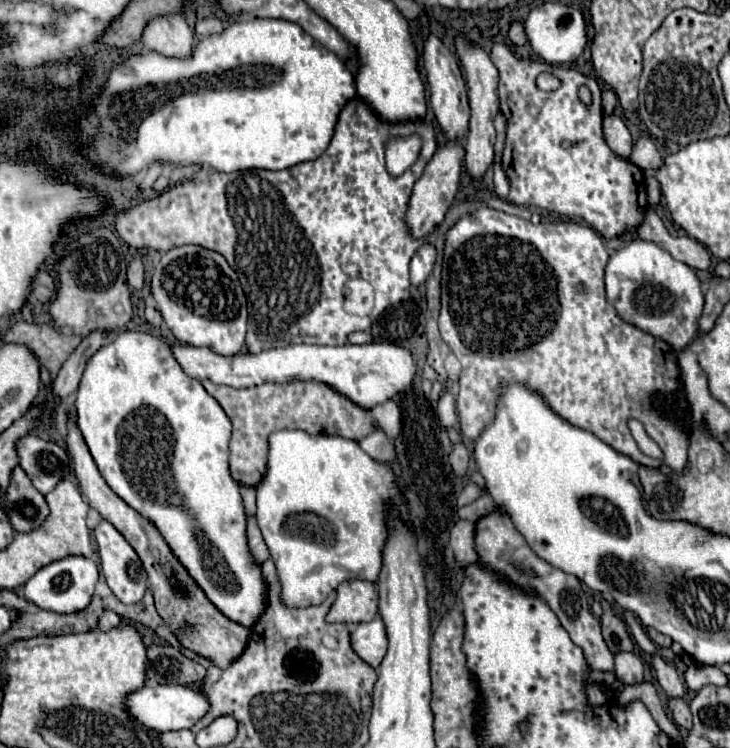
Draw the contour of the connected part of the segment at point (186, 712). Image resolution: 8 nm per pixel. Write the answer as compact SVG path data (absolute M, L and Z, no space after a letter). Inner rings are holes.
M143 686L141 690L133 690L133 694L125 698L125 708L145 728L155 732L169 732L195 726L209 710L209 702L201 694L201 690L189 686Z

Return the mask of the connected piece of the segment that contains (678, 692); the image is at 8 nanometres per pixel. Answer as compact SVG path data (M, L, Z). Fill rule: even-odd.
M653 656L653 668L657 674L657 682L661 684L665 696L675 696L675 698L685 696L685 684L681 682L675 666L667 666L659 656Z

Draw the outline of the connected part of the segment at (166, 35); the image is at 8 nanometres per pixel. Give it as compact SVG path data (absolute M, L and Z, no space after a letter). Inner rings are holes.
M171 14L153 18L143 32L145 50L165 54L167 58L189 58L193 54L195 34L185 18Z

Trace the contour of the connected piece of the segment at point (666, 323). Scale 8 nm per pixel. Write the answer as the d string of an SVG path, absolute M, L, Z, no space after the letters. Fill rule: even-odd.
M641 238L629 242L609 258L605 268L605 286L607 300L625 322L665 340L675 350L687 346L697 334L699 316L705 304L701 280L693 268L675 260L665 248Z

